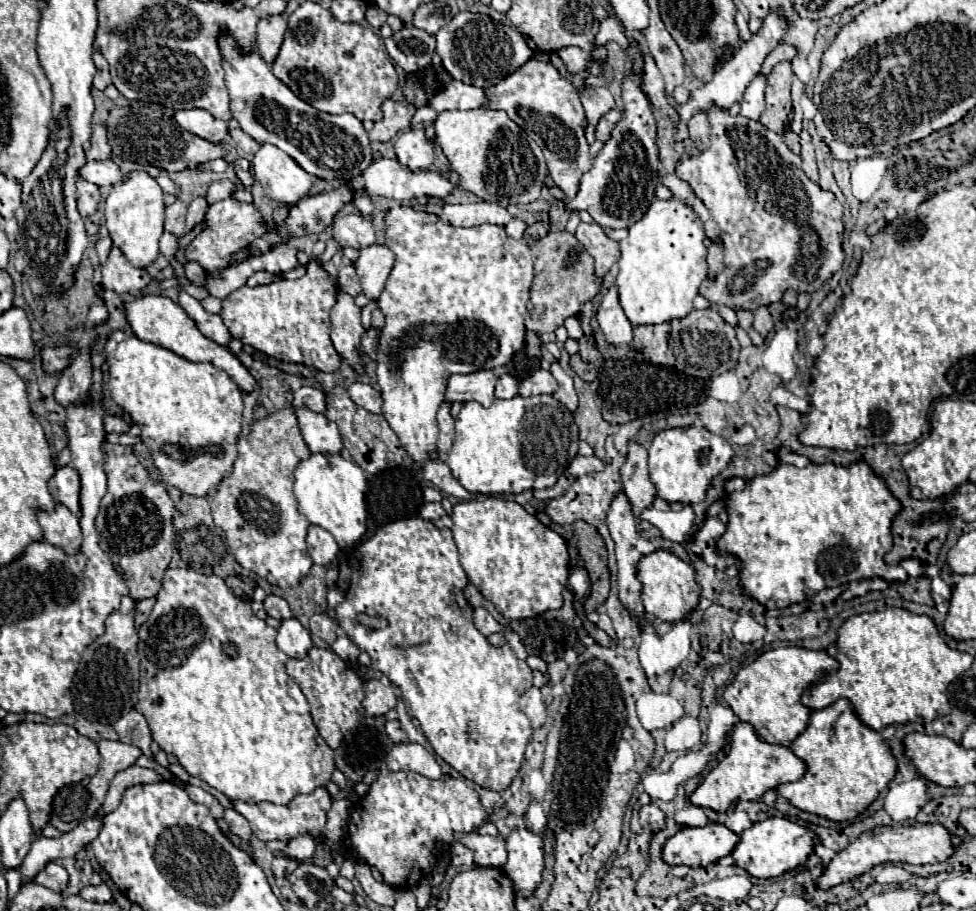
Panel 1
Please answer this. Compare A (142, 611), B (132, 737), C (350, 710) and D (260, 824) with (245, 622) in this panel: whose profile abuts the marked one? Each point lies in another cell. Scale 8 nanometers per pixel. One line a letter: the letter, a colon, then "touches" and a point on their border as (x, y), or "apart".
A: touches (150, 613)
B: touches (146, 722)
C: touches (308, 705)
D: touches (279, 804)

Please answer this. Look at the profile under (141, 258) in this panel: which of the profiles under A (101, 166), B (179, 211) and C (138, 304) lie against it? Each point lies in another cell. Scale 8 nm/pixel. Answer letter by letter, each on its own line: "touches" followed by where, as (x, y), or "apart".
A: touches (116, 182)
B: touches (164, 217)
C: apart

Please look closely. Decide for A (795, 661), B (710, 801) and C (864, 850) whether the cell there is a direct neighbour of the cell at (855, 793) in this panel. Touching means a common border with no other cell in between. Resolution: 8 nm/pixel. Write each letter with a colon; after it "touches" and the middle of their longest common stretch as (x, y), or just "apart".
A: touches (801, 731)
B: touches (801, 775)
C: apart

